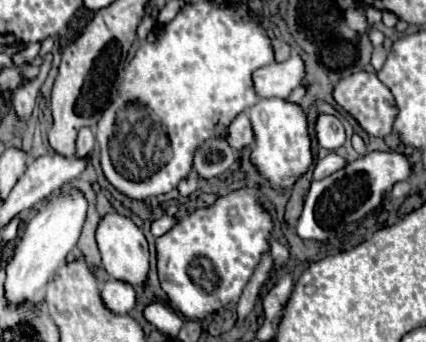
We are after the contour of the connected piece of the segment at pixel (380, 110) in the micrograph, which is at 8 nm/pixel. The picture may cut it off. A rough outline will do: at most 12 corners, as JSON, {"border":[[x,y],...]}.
{"border":[[359,70],[333,86],[333,98],[369,136],[391,134],[393,94]]}

